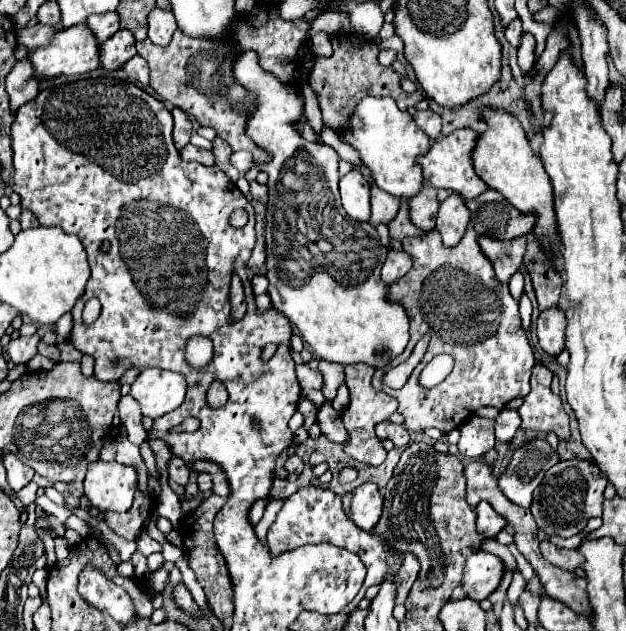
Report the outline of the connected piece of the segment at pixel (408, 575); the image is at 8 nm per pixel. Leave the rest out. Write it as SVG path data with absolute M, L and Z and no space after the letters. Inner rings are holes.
M404 555L404 563L398 571L394 571L394 581L396 581L396 603L404 603L408 597L408 591L412 583L416 581L420 563L416 563L414 555Z

